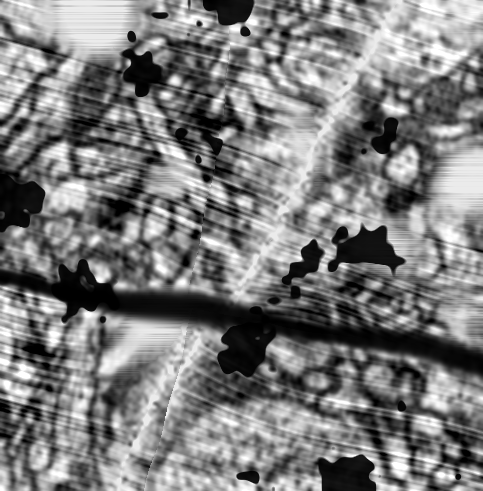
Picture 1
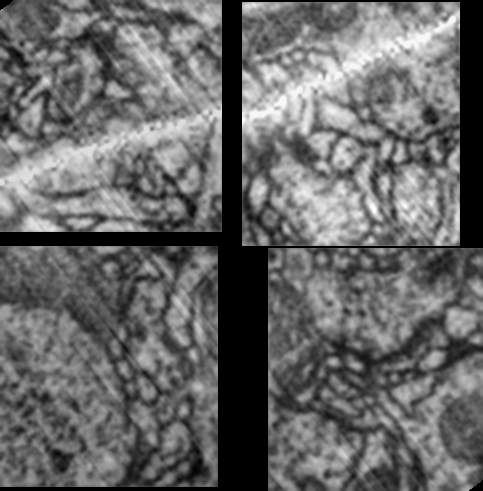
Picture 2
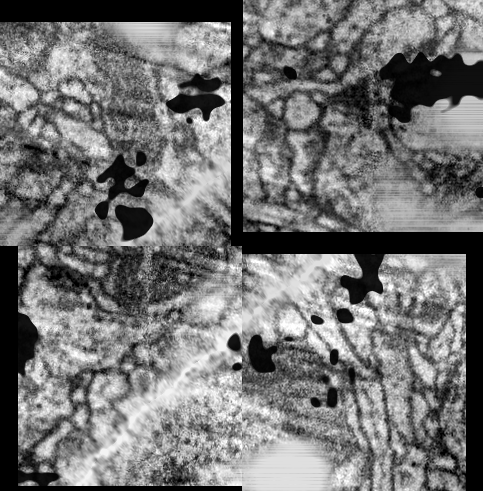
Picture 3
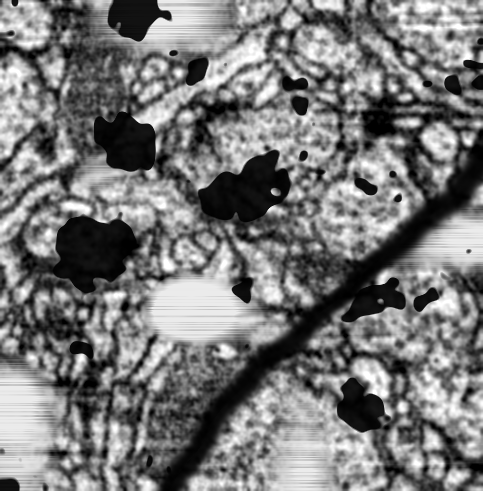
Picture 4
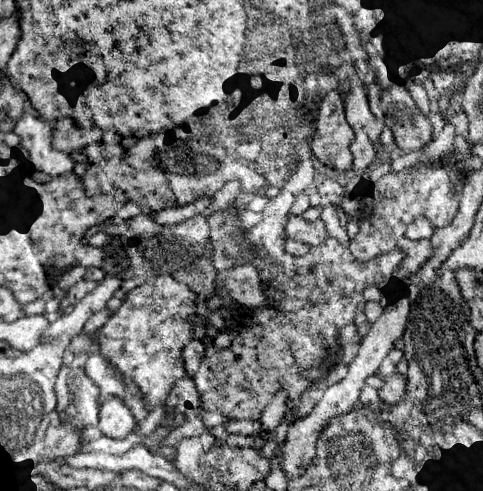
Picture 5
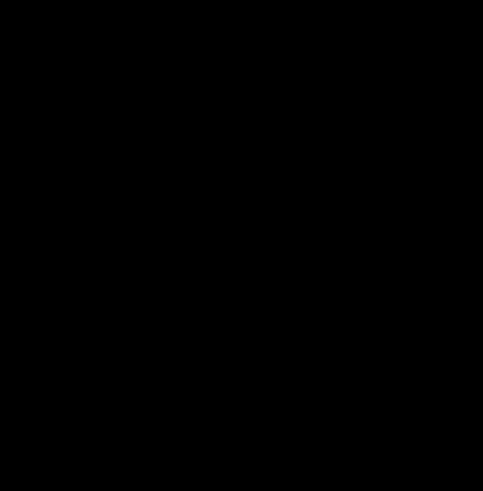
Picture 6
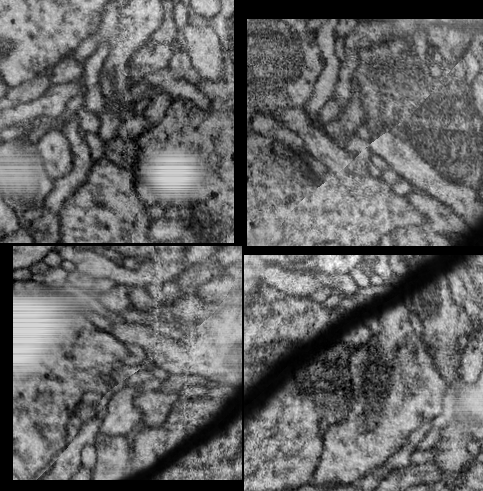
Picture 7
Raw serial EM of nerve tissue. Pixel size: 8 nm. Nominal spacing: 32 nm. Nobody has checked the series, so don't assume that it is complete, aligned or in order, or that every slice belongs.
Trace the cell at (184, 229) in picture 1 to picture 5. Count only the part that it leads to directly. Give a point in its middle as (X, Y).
(296, 249)

